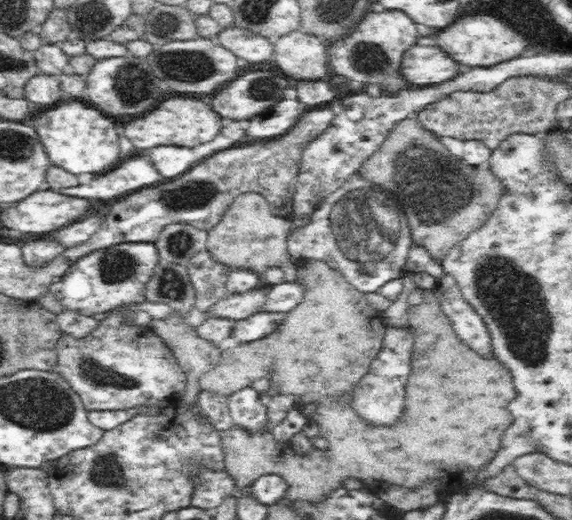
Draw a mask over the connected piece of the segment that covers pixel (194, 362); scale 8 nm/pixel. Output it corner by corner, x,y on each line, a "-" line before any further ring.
174,315
168,320
154,320
152,319
148,325
148,329
154,331
158,336
162,337
162,341
166,343
182,371
184,371
186,392
182,396
181,401
188,402
188,404
199,403
201,386
199,385
199,378
209,370
212,370
221,359
221,347
219,345
213,345
212,343
196,337
195,328
187,323
182,323
182,317

